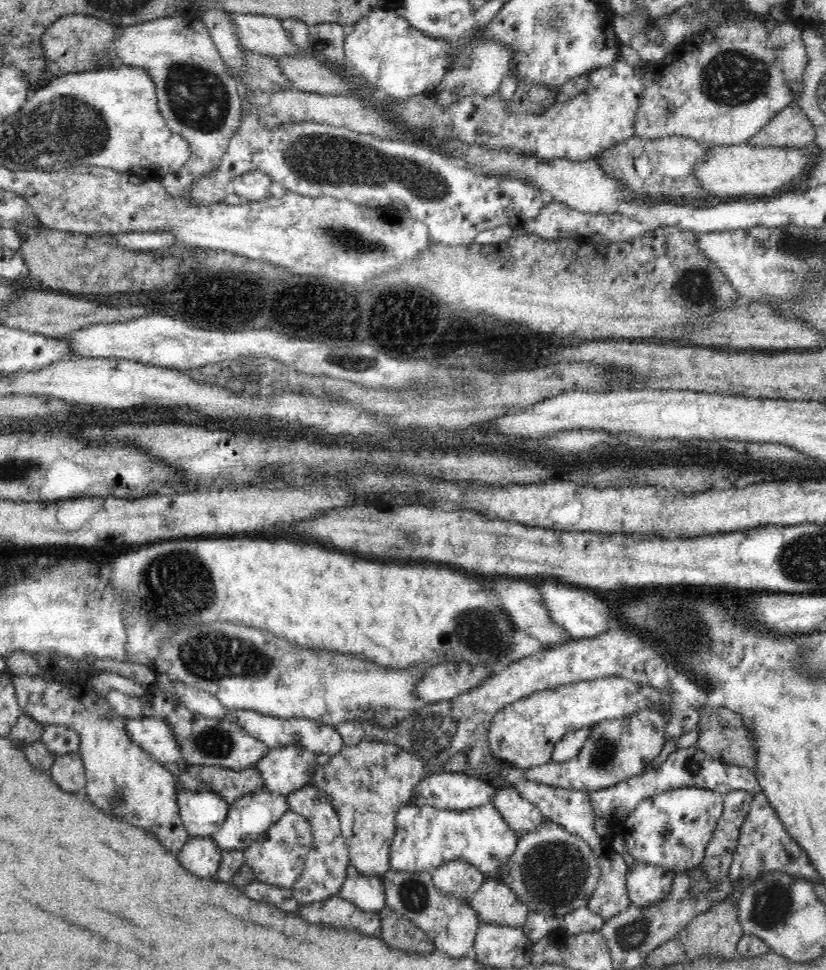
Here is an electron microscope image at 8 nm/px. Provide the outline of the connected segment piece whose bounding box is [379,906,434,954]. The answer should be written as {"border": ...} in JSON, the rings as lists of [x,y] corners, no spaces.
{"border":[[[388,906],[379,914],[382,918],[380,937],[390,948],[418,954],[430,954],[434,950],[433,940],[408,918],[399,916]]]}

